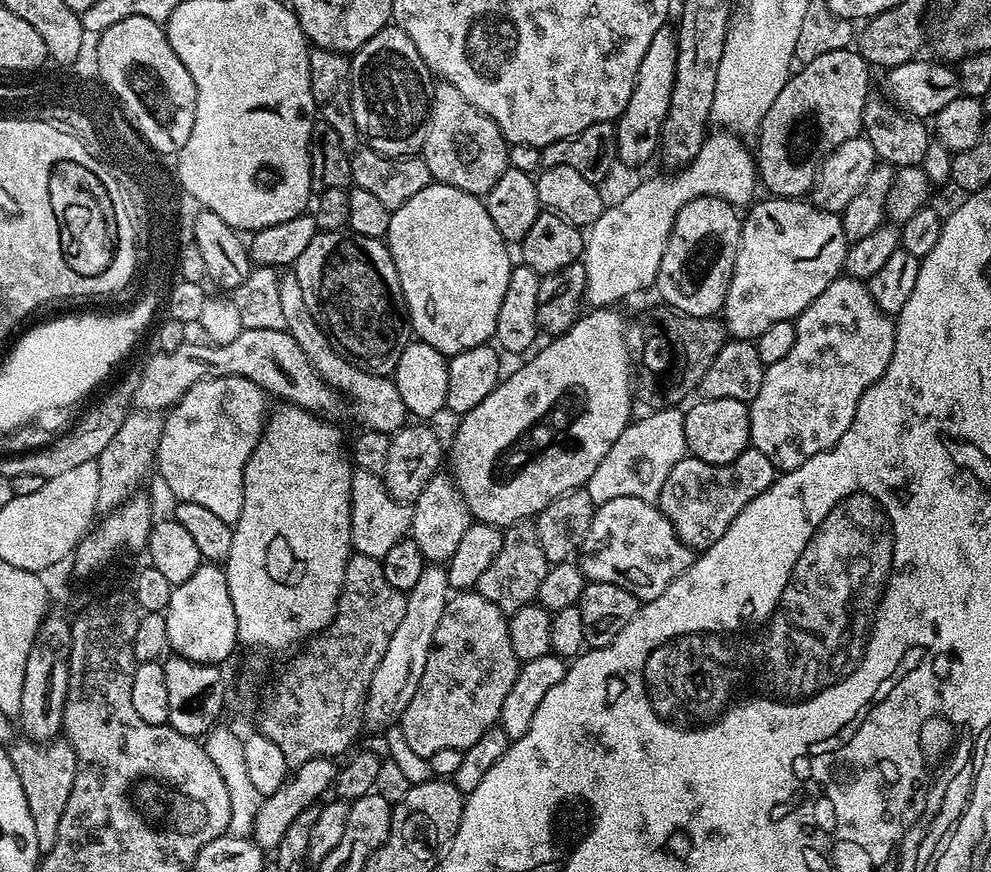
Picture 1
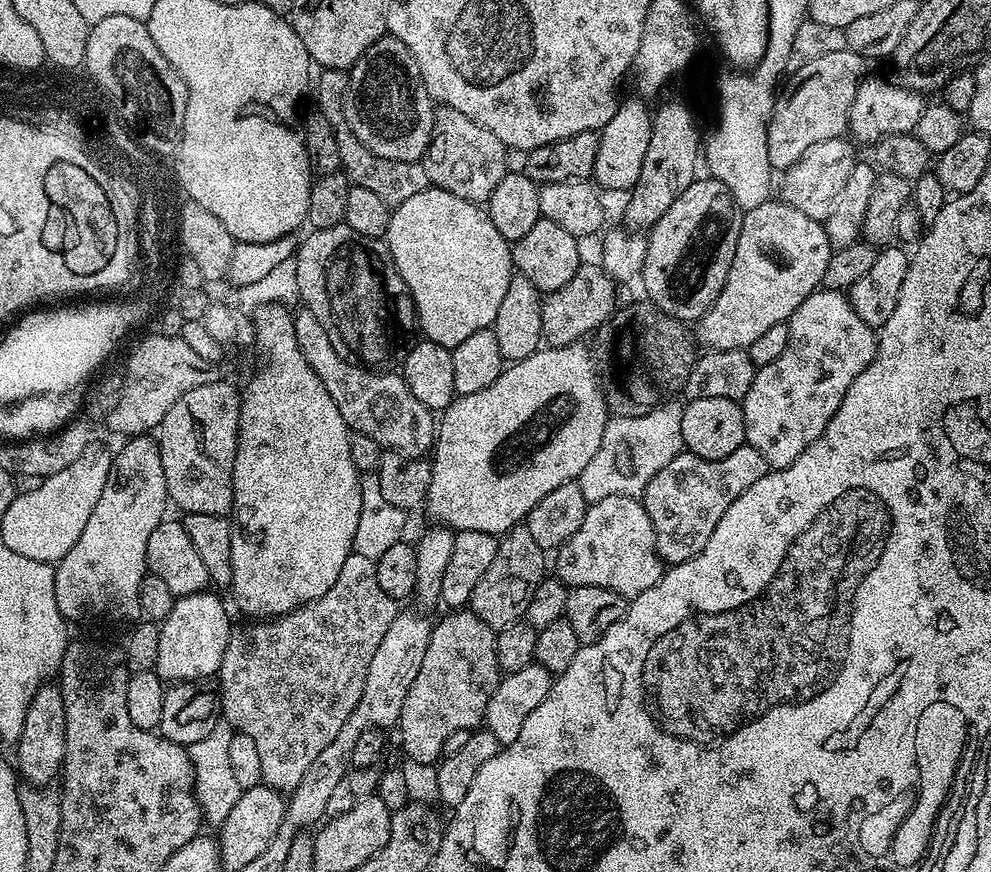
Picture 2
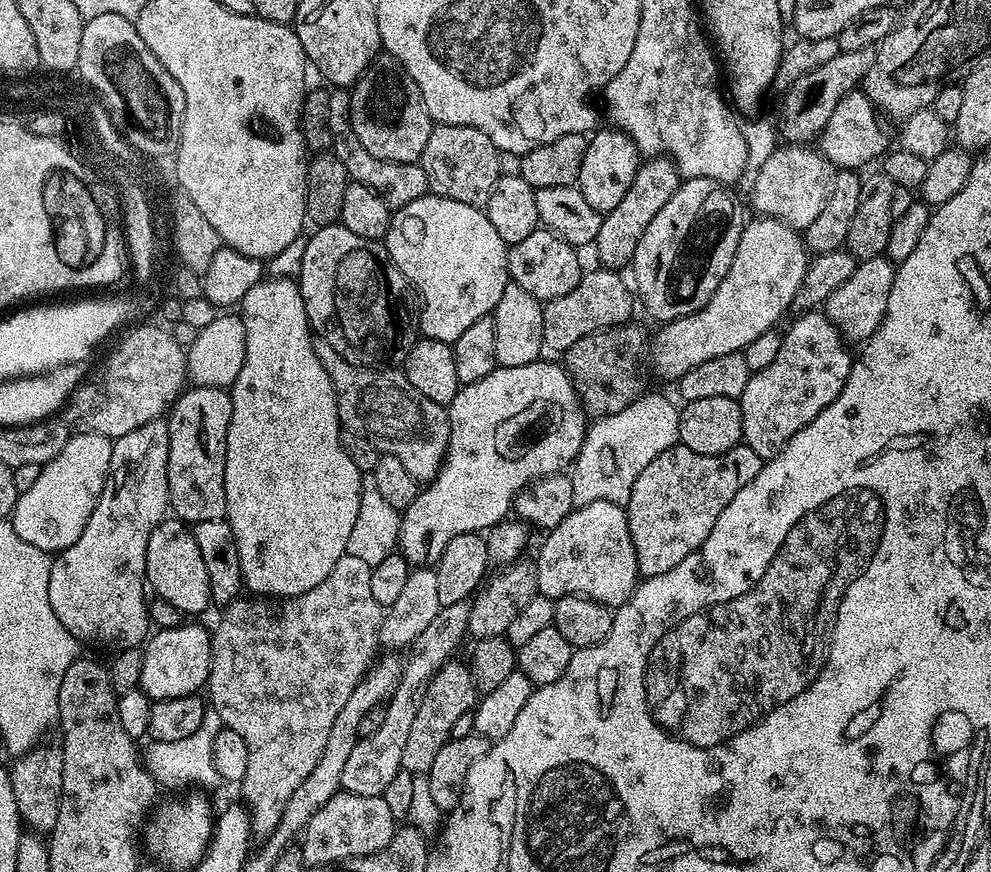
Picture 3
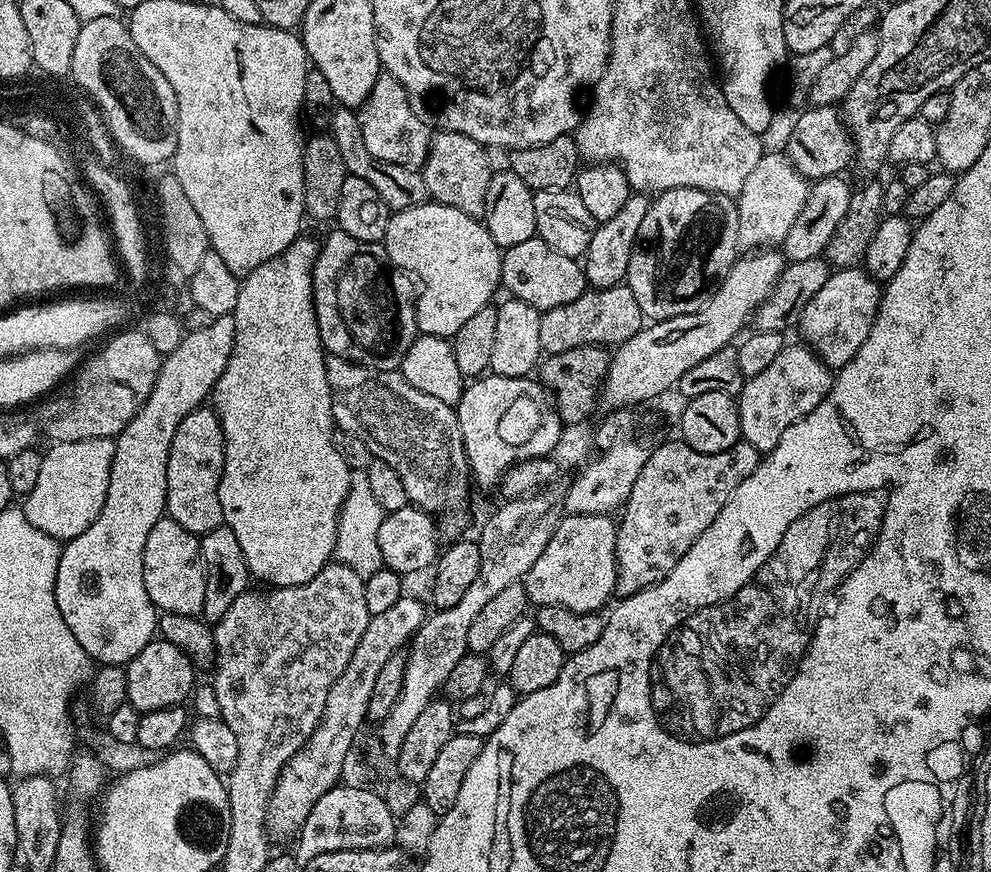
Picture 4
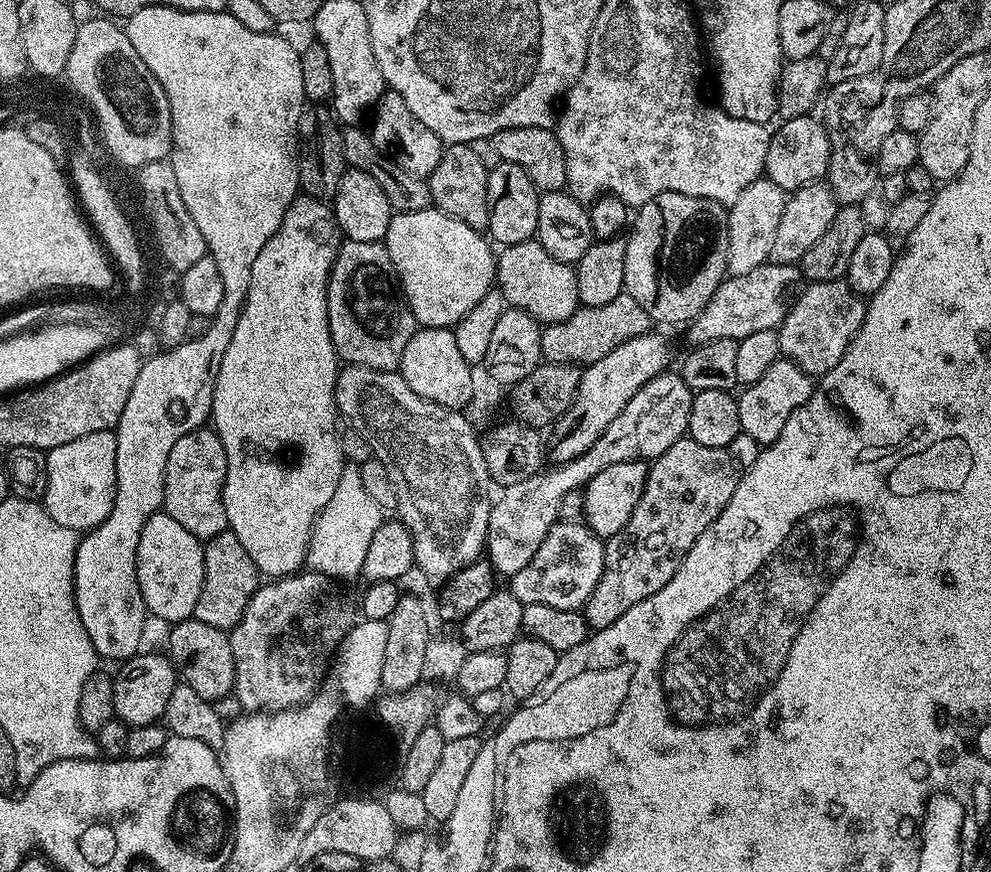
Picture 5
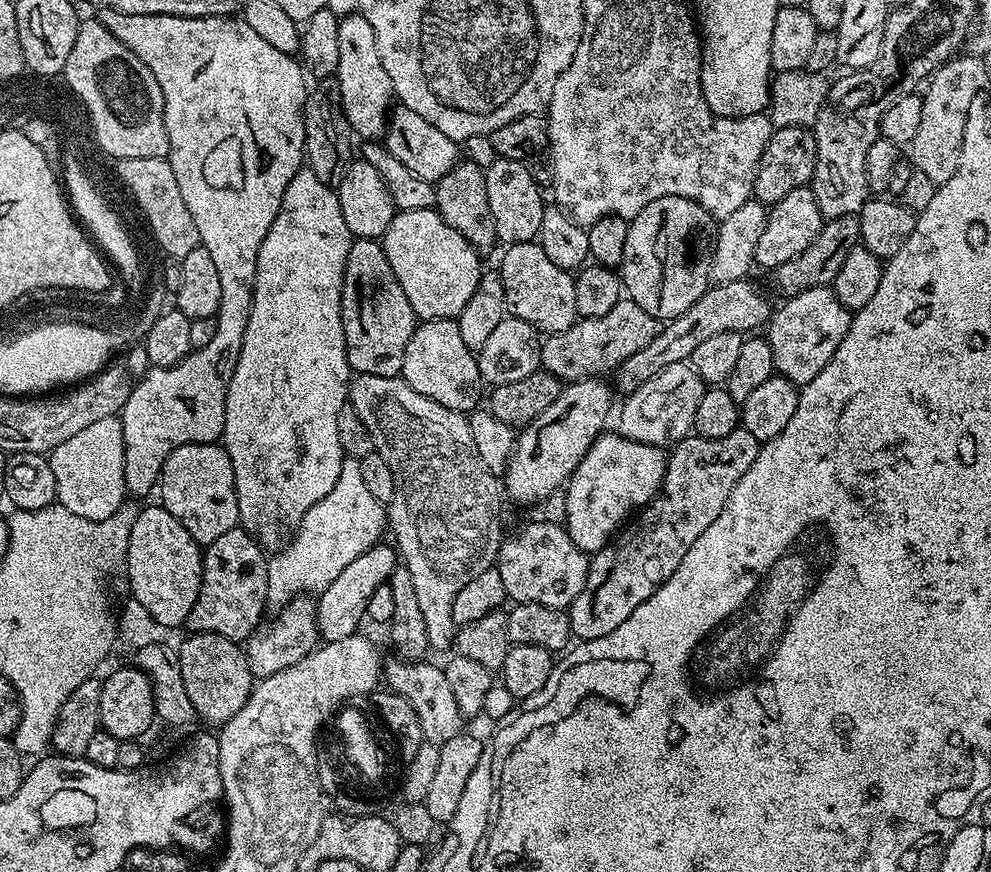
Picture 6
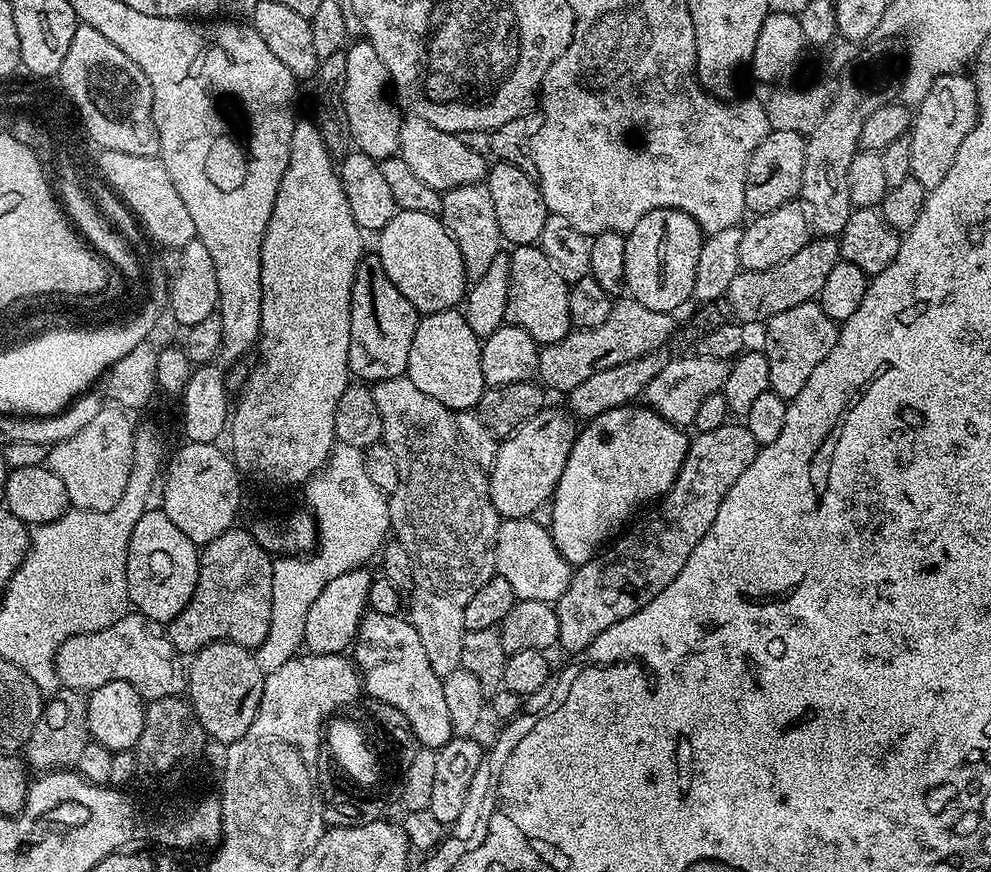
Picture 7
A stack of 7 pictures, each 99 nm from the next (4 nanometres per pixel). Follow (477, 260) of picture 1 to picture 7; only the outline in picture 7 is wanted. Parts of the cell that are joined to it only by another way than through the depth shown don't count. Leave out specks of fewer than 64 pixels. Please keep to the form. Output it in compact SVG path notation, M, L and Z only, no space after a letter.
M397 211L394 218L378 233L380 249L378 255L390 282L398 286L402 298L416 307L417 313L427 314L457 307L466 296L466 277L462 254L458 254L458 246L454 238L444 229L439 219L430 214L414 214L413 212Z

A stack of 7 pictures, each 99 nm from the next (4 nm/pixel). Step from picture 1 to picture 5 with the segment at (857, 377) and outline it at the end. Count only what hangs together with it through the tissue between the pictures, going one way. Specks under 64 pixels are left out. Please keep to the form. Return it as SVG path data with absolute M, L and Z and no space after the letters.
M783 358L776 360L758 382L747 385L744 393L739 393L736 405L738 406L738 422L740 431L745 436L754 438L754 442L761 446L767 446L782 434L782 426L786 426L786 418L798 410L812 396L814 387L813 377L807 376L803 370L792 360Z

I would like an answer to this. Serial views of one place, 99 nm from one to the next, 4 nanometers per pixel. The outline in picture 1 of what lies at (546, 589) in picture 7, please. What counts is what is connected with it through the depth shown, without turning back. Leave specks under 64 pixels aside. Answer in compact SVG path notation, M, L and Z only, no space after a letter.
M610 498L610 502L597 504L592 525L580 543L578 553L578 563L585 581L610 582L614 586L622 586L622 590L630 590L630 594L634 594L641 602L658 598L658 594L662 594L662 590L666 590L674 578L691 566L693 559L693 549L680 541L667 516L653 501L642 498Z

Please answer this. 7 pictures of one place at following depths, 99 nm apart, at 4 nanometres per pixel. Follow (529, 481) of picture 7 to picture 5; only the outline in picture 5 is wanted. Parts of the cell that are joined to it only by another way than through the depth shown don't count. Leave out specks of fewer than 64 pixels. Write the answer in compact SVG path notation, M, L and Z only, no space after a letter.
M653 330L638 338L630 338L630 342L622 342L618 350L610 350L606 358L598 358L598 362L587 365L581 371L576 401L572 403L567 414L567 419L576 420L576 424L570 425L557 438L556 445L553 448L551 445L550 448L551 459L553 456L556 464L570 462L578 458L578 454L590 450L590 446L598 442L606 426L610 426L610 422L614 422L614 418L622 414L626 402L630 402L630 398L634 398L634 394L638 394L638 390L642 390L646 382L650 382L669 367L668 359L672 352L668 349L667 338L659 336L658 332Z

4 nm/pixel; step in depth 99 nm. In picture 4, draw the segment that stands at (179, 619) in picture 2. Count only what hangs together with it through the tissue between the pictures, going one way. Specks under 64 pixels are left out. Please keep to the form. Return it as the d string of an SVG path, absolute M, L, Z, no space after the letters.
M153 638L138 654L129 662L125 669L127 703L136 707L141 714L150 711L158 711L163 708L183 705L184 699L193 695L197 687L198 669L182 649L174 646L163 638Z

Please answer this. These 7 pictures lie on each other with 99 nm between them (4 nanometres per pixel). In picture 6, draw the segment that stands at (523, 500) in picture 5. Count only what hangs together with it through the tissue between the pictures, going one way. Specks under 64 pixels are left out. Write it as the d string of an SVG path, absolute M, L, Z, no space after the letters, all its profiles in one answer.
M685 362L666 366L650 382L638 386L638 390L627 393L624 405L620 408L620 435L630 438L639 444L655 444L657 446L675 446L693 431L698 402L702 402L702 394L706 385L691 363Z

